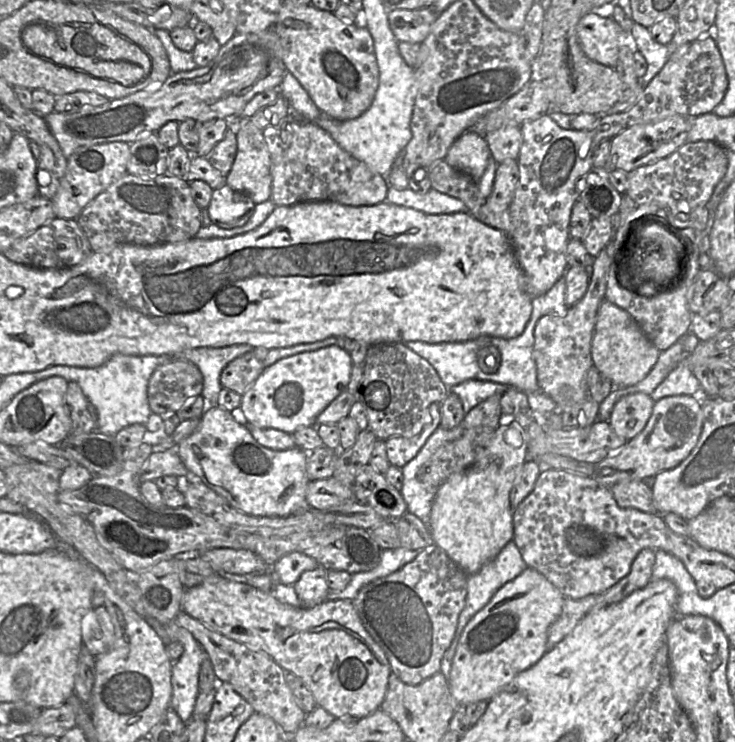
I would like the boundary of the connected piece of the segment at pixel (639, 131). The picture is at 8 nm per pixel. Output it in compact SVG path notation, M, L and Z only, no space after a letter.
M672 115L657 122L639 124L625 129L611 139L609 157L602 171L607 173L619 169L629 173L638 167L671 155L687 142L692 118Z

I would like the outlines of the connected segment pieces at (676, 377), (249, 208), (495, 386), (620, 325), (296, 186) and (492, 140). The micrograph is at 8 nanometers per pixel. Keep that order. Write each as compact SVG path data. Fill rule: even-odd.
M677 365L650 395L654 402L675 395L698 396L703 392L699 380L687 365Z
M227 184L213 190L208 212L213 224L225 229L243 226L254 212L255 203Z
M469 379L450 388L462 402L465 414L495 394L504 394L509 387L492 381Z
M607 299L602 301L592 339L592 361L614 387L629 387L642 381L656 364L660 352L627 311Z
M288 117L288 122L262 130L271 161L271 197L276 206L300 202L332 201L347 206L373 206L386 200L386 176L372 172L365 163L344 151L313 121Z
M506 125L487 133L485 136L491 158L500 164L506 160L517 160L522 145L521 128Z

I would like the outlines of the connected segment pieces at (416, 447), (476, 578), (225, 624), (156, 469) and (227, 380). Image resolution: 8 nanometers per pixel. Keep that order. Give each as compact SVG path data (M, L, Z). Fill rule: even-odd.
M432 403L429 414L431 422L426 424L417 436L411 438L392 436L386 440L387 458L391 465L402 468L418 454L428 438L440 426L441 403Z
M511 540L493 560L487 562L477 573L468 575L465 607L459 615L458 624L452 643L445 651L441 660L440 672L444 674L447 680L449 678L456 648L465 626L474 617L474 615L490 601L491 597L497 592L497 590L499 590L507 582L520 575L527 567L528 566L523 560L516 544L513 540Z
M217 573L197 586L186 588L181 607L212 630L252 650L267 653L285 673L292 673L301 679L312 693L317 706L336 719L350 716L364 718L378 710L384 701L391 667L383 650L364 628L351 600L325 601L312 608L294 607L280 602L270 592L231 581Z
M173 449L153 451L142 468L140 484L165 475L185 476L188 473L189 470L182 462L179 453Z
M253 349L229 362L221 372L221 386L242 396L266 368L263 361L267 352L267 349Z

